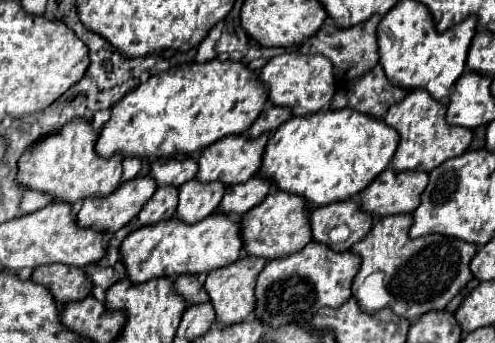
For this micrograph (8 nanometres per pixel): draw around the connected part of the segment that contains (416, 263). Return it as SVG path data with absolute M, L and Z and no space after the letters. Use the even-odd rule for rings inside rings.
M389 215L387 219L375 219L371 231L365 239L355 243L349 251L361 257L361 269L353 279L353 293L363 283L363 279L375 271L383 271L387 277L389 293L409 305L409 309L399 309L399 317L407 317L411 323L429 311L441 311L473 277L469 271L469 261L477 247L455 237L445 235L425 235L419 239L409 239L409 227L413 223L411 215Z

